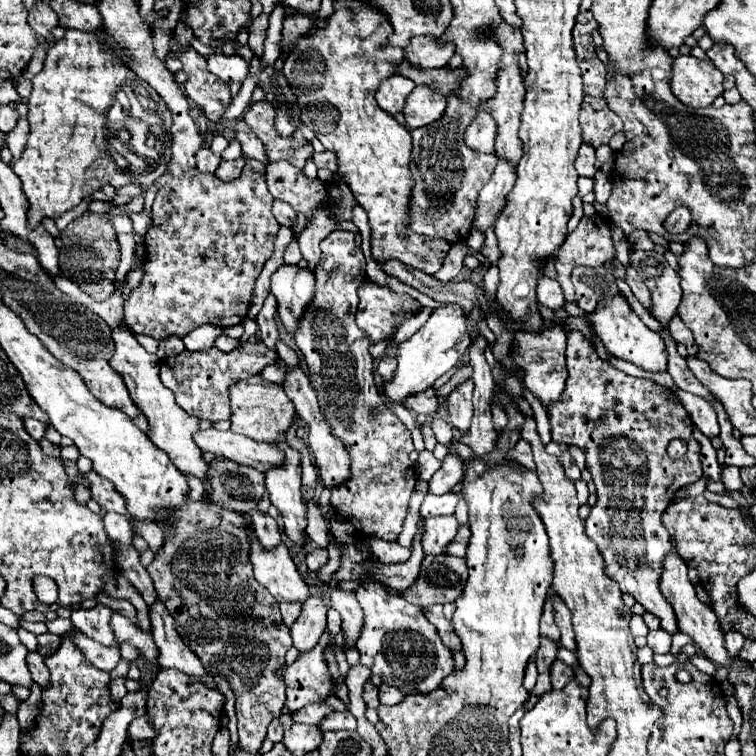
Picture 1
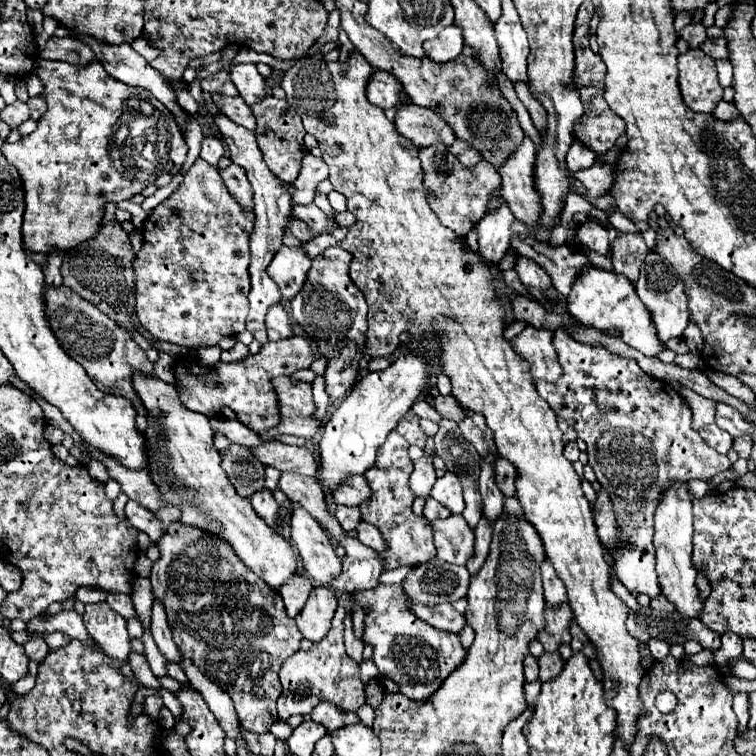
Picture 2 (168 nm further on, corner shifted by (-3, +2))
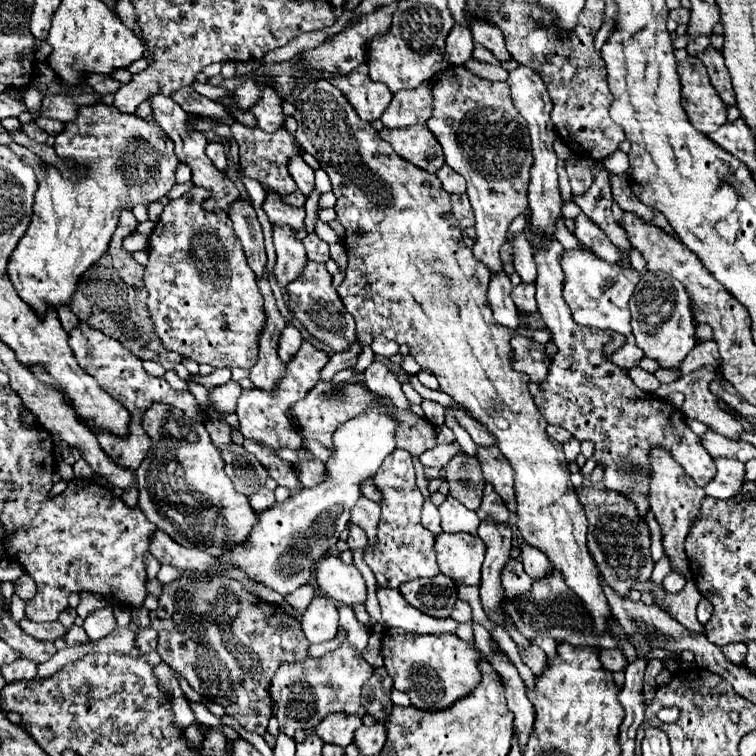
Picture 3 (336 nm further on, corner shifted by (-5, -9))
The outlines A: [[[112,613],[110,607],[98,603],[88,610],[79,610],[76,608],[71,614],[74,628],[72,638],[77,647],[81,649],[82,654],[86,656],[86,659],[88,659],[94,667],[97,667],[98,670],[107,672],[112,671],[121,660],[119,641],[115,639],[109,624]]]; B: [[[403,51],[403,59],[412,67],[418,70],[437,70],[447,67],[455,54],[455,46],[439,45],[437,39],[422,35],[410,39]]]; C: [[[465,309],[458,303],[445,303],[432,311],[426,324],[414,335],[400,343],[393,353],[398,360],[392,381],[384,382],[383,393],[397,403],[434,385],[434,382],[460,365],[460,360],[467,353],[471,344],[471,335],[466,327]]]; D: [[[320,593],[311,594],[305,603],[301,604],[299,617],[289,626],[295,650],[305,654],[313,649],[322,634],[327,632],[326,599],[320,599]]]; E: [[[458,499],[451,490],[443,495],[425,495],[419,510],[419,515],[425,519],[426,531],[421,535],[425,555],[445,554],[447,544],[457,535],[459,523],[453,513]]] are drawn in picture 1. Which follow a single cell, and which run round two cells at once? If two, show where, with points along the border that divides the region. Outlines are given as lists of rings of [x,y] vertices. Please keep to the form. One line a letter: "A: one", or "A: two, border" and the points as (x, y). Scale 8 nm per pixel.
A: two, border (74, 630), (77, 629), (94, 641), (104, 645), (118, 646)
B: one
C: one
D: one
E: two, border (453, 514), (433, 515), (424, 518)

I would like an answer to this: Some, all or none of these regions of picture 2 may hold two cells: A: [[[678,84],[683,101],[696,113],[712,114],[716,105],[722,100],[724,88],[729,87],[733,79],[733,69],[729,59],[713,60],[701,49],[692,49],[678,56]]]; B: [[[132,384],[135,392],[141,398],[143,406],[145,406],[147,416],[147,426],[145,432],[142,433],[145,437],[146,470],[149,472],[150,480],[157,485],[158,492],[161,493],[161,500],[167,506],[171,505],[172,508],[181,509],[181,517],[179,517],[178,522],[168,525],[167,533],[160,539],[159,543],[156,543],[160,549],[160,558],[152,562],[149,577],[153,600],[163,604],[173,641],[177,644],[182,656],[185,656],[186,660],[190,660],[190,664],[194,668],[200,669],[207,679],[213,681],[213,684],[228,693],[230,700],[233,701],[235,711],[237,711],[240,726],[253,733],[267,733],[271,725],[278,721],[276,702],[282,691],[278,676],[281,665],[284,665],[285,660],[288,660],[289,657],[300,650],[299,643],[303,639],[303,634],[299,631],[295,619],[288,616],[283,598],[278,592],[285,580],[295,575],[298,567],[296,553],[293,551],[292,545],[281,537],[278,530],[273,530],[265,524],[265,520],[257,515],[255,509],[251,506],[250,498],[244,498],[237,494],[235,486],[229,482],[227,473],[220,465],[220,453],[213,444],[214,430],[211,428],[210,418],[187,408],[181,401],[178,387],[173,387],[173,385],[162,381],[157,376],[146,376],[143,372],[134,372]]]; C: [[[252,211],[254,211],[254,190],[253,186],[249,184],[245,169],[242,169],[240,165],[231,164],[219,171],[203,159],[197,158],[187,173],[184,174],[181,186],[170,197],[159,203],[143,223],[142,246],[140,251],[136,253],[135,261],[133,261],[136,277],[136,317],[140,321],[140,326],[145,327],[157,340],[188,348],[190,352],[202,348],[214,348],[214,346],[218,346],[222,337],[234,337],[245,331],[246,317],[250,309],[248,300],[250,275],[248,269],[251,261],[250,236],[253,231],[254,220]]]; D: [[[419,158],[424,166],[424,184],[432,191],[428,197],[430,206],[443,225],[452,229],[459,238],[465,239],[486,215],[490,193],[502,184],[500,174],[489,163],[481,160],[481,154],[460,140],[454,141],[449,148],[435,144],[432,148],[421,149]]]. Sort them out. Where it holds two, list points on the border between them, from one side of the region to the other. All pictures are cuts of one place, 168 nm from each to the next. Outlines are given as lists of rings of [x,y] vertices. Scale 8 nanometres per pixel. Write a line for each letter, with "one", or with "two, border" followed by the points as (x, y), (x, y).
A: two, border (715, 60), (714, 66), (717, 80), (723, 88)
B: two, border (178, 522), (180, 521), (191, 527), (201, 528), (223, 540), (252, 572), (277, 590)
C: two, border (219, 171), (230, 195), (244, 209), (248, 209), (251, 212)
D: two, border (446, 148), (447, 152), (467, 168), (471, 168), (481, 161)

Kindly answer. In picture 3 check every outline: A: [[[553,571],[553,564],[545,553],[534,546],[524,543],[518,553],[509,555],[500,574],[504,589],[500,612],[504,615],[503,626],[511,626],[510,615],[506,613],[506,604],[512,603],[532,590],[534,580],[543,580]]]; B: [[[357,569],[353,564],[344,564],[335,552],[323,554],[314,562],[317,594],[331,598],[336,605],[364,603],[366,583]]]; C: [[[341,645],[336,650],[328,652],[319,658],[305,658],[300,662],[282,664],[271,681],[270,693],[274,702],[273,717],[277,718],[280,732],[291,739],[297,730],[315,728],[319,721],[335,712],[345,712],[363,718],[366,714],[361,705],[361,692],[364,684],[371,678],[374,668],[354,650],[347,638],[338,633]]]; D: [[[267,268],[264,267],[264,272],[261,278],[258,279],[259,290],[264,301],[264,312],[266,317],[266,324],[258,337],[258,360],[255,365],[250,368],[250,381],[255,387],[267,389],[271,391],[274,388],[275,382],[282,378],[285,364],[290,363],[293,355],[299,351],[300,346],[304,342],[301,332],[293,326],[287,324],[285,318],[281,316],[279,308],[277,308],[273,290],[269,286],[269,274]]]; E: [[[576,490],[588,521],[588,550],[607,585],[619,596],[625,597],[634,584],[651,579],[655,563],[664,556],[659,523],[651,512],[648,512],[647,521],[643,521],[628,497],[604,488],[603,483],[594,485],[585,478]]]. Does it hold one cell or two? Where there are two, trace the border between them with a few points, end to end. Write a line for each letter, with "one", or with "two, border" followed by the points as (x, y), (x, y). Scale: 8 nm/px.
A: two, border (518, 552), (523, 570), (533, 580)
B: one
C: one
D: two, border (287, 324), (279, 333), (276, 351), (277, 355), (285, 363)
E: two, border (646, 521), (649, 530), (649, 552), (654, 563)

